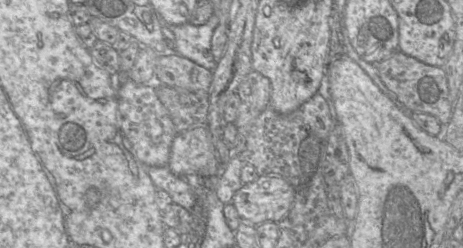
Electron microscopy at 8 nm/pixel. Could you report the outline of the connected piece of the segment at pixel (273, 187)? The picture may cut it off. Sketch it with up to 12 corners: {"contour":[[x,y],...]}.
{"contour":[[267,174],[243,184],[232,203],[258,226],[288,215],[295,192]]}

